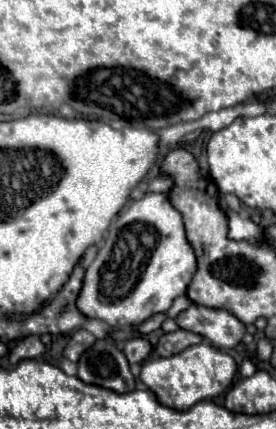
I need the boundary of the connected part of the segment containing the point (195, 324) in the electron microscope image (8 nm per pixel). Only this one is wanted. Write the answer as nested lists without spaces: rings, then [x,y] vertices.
[[[190,304],[184,312],[180,312],[180,316],[176,316],[176,324],[182,330],[204,336],[208,342],[222,350],[234,348],[246,332],[244,322],[240,322],[232,312],[200,304]]]

